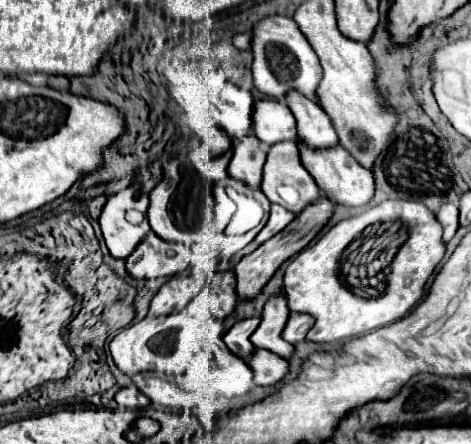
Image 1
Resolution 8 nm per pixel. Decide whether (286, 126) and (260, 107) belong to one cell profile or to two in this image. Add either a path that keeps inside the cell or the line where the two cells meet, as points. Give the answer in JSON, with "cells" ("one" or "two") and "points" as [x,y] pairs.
{"cells":"one","points":[[273,120]]}

